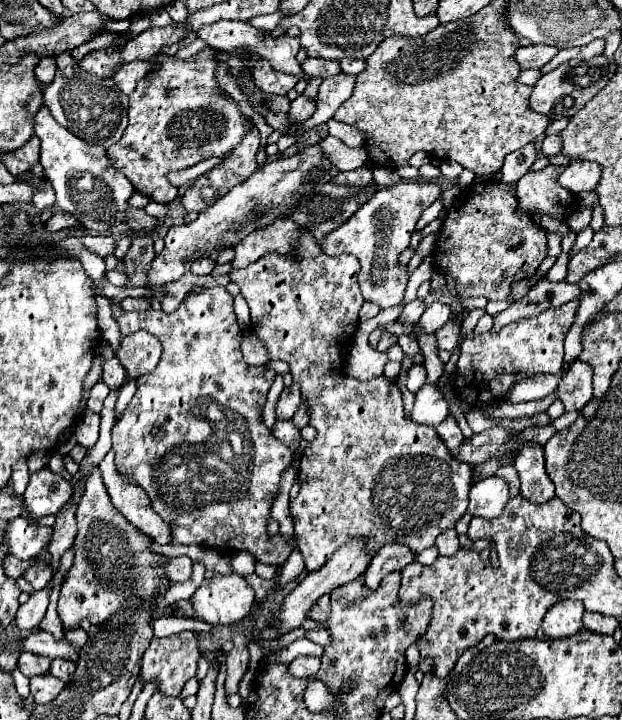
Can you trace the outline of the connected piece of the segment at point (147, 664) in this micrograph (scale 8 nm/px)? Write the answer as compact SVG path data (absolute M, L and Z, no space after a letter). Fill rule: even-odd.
M180 632L180 634L166 636L166 638L156 638L154 636L148 650L142 656L138 676L142 678L144 684L154 680L156 682L156 692L160 692L164 696L180 696L182 686L186 684L186 680L196 674L198 656L200 656L200 648L198 648L198 640L196 640L194 632Z

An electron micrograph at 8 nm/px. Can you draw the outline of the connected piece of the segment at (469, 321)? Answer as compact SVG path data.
M473 309L471 311L465 312L465 319L461 323L462 333L466 334L467 332L474 329L478 320L486 314L485 309Z

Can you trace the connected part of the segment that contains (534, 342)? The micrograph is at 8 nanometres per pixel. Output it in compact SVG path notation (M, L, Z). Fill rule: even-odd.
M570 300L560 308L550 308L534 318L522 318L510 322L496 334L480 334L472 336L472 332L462 338L460 324L448 320L440 330L436 330L438 348L452 352L460 348L460 360L456 364L456 390L462 400L466 400L474 408L482 408L486 404L504 402L508 390L522 378L530 374L556 374L564 362L564 338L568 328L574 322L578 302Z

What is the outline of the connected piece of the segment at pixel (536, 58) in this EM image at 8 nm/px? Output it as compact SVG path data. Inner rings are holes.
M532 44L526 48L516 50L514 58L518 60L520 68L542 68L546 62L550 62L554 56L558 54L558 48L554 46L546 46L546 44Z

